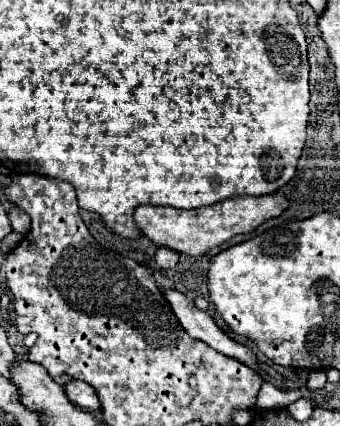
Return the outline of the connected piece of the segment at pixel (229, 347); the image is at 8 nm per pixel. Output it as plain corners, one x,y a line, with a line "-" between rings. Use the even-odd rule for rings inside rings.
161,290
161,294
167,300
167,304
173,310
173,314
177,316
179,324
183,326
183,330
191,338
209,344
211,348
215,348
217,352
223,352
225,356
241,360
243,364
251,366
253,370
259,370
255,354
247,346
237,344
223,330
219,330
217,324
213,322
213,318
207,312
195,308
191,298
187,298
185,294
181,294
177,290

